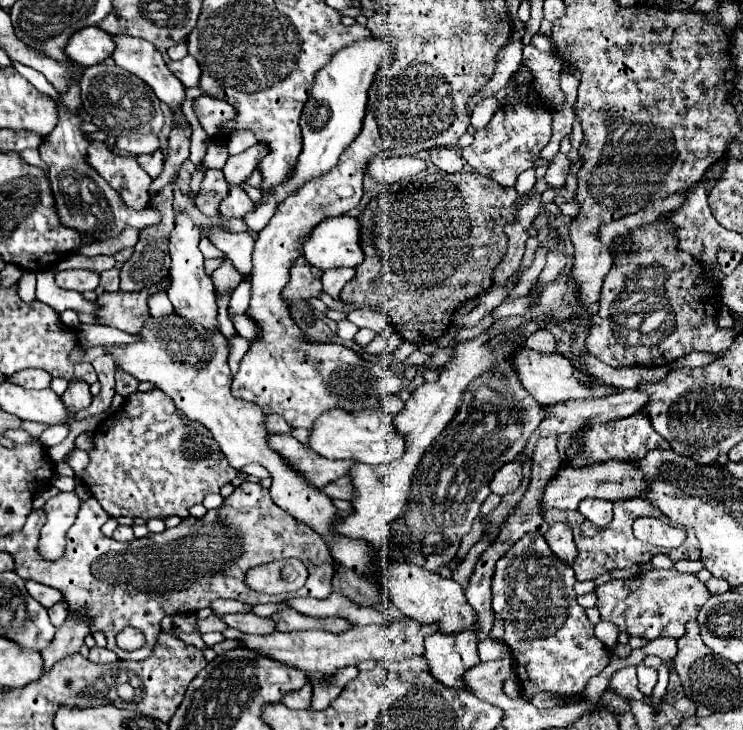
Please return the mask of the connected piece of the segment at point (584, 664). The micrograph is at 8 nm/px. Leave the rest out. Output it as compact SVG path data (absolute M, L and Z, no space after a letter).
M525 534L521 540L517 540L495 564L493 574L493 612L499 614L505 622L505 636L503 640L509 644L511 654L519 666L517 678L521 682L521 696L525 700L531 700L535 692L541 690L553 690L563 696L581 694L587 680L591 676L597 676L607 664L609 656L605 652L605 646L597 640L593 632L593 624L589 622L585 608L577 604L577 594L573 590L575 576L573 568L567 566L563 560L559 560L547 540L541 534Z

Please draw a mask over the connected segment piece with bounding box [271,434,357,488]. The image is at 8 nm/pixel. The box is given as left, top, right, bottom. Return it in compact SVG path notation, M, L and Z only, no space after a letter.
M271 434L271 446L275 448L275 452L287 458L303 476L307 476L319 488L349 474L351 468L357 464L355 460L329 460L317 454L315 450L307 448L293 436Z

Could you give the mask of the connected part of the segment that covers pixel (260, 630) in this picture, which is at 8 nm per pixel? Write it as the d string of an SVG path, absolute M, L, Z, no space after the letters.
M225 614L223 620L227 622L227 626L231 628L237 628L245 634L257 634L265 635L275 632L275 622L265 623L265 619L270 618L261 618L261 616L255 616L255 614Z

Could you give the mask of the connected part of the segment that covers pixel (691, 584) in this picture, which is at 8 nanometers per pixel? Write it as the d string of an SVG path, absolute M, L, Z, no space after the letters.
M647 570L633 578L609 580L597 588L597 608L601 620L613 622L621 632L629 636L641 636L655 640L661 636L681 638L685 624L695 620L701 606L709 600L707 586L695 574L681 574L677 570Z

